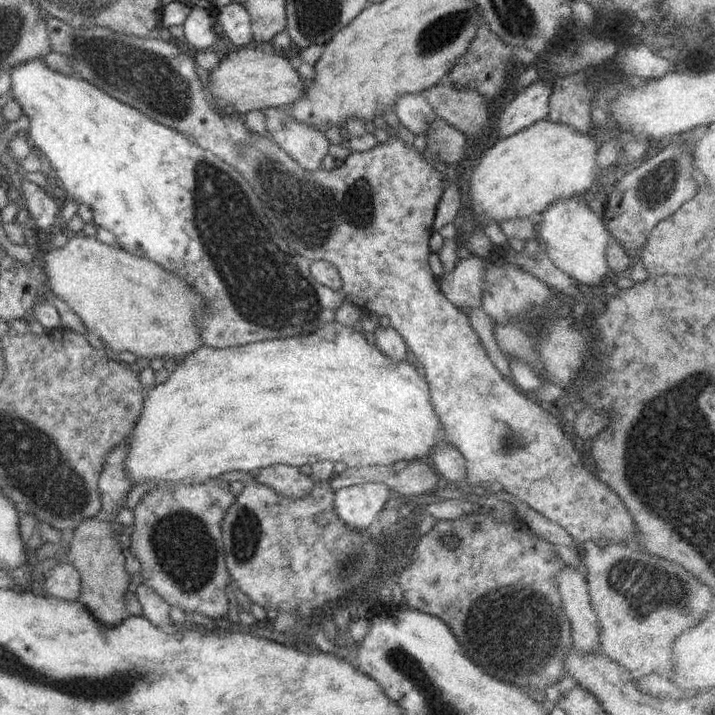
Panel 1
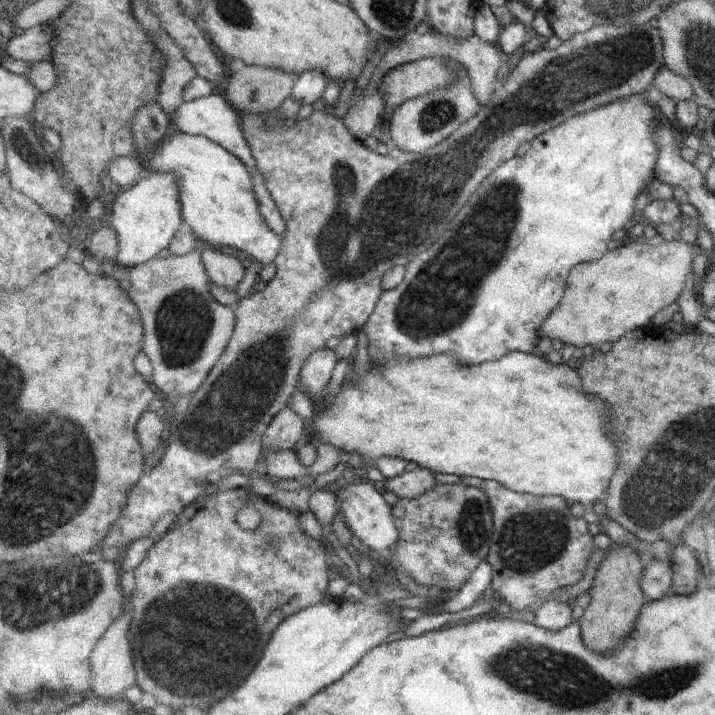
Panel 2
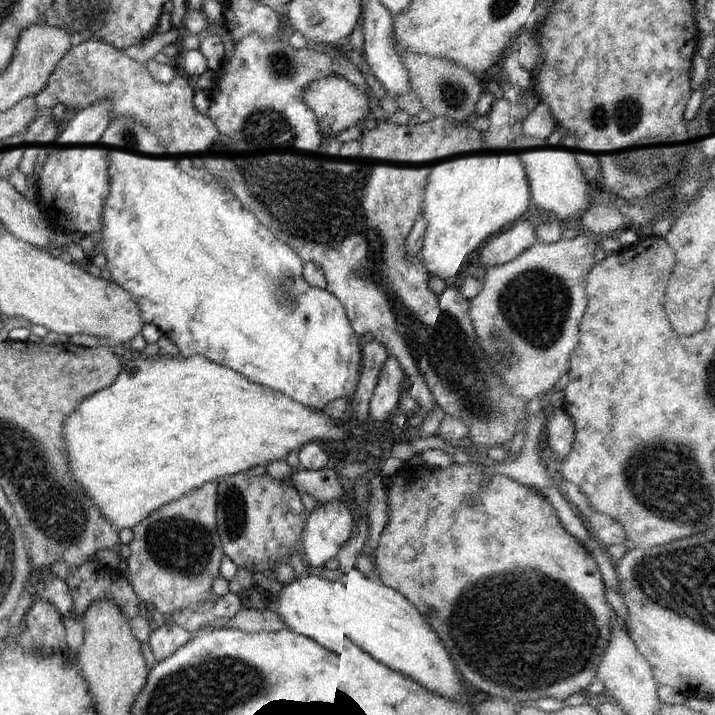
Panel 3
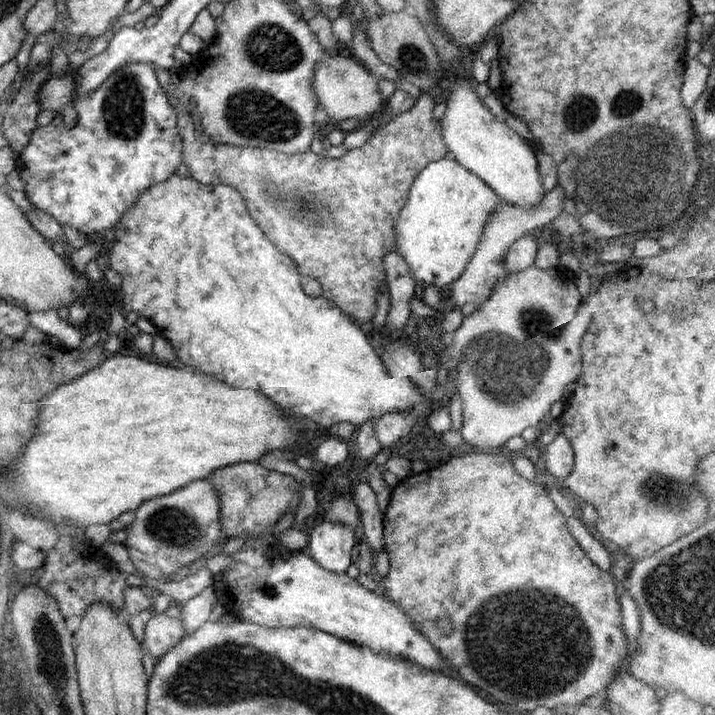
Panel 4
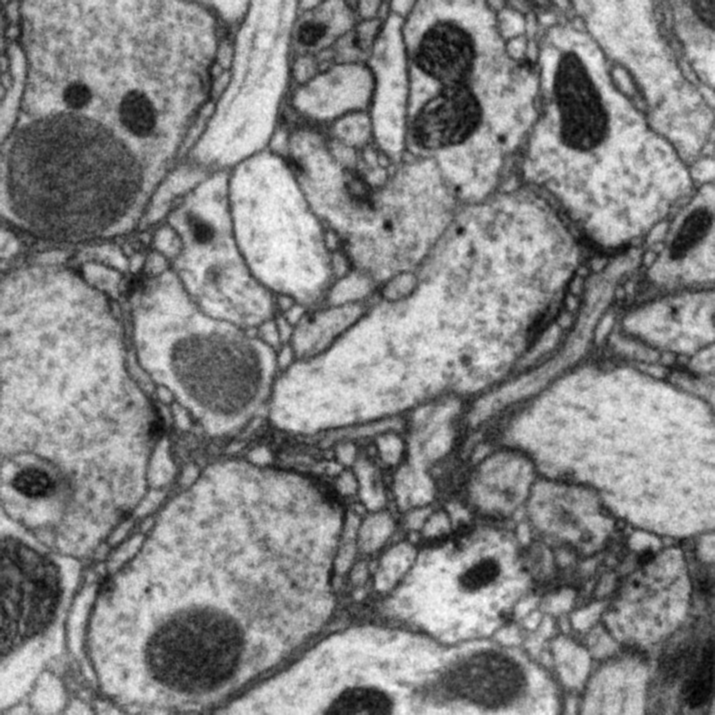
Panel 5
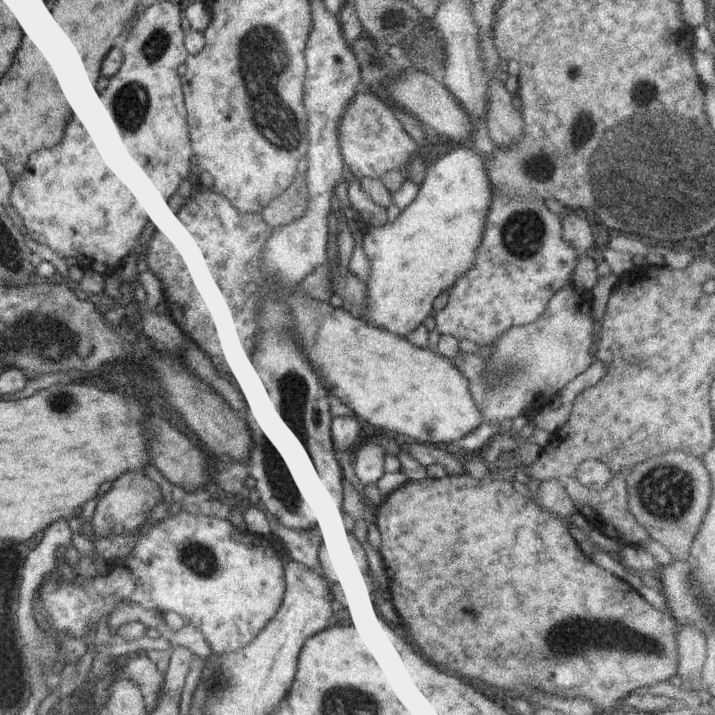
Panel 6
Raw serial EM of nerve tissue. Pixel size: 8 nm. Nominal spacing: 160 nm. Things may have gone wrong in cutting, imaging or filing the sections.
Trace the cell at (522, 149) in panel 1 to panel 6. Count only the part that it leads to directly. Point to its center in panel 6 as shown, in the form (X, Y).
(422, 255)

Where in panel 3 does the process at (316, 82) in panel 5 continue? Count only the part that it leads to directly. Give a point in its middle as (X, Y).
(339, 106)

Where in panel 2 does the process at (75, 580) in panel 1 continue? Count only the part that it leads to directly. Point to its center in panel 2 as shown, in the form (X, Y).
(656, 580)

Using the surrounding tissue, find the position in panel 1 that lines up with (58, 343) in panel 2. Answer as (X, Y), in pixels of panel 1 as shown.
(660, 343)

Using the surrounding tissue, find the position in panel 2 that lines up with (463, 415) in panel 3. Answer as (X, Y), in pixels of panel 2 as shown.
(249, 429)

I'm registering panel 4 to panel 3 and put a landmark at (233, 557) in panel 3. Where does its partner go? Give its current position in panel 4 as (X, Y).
(241, 550)

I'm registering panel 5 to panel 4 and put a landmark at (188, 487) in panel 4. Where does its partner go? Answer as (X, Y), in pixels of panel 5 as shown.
(534, 489)

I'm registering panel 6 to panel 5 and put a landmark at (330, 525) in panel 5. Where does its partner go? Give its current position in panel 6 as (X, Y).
(391, 523)

